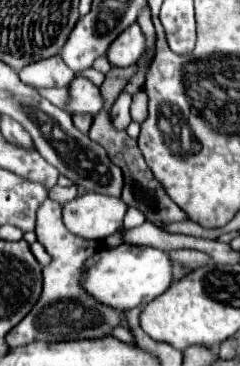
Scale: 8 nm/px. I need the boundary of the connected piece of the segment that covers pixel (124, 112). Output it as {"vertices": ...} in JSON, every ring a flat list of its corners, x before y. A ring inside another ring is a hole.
{"vertices":[[120,93,120,97,114,101,112,109,110,109,110,119,114,123,116,129,126,129,130,125,130,95,128,93]]}

